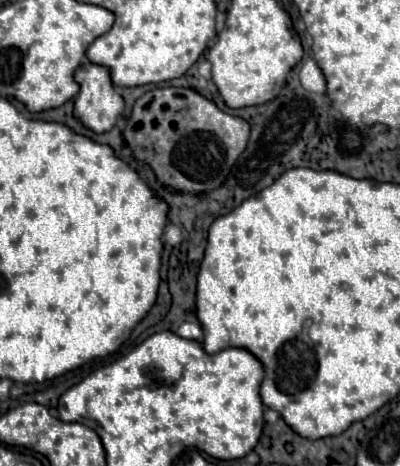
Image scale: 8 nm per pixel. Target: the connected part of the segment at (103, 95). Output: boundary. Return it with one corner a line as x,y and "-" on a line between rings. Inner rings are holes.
84,60
74,72
74,80
80,86
74,98
74,116
96,134
112,130
124,110
124,100
114,90
108,68

